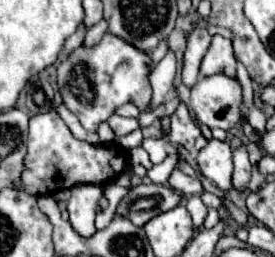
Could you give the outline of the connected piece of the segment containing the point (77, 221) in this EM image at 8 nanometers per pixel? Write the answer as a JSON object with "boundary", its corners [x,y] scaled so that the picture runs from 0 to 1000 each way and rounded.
{"boundary":[[[291,712],[255,728],[255,782],[247,782],[247,837],[255,837],[255,875],[269,899],[320,930],[349,907],[342,883],[342,844],[349,844],[349,805],[356,774],[371,767],[371,720],[335,720],[335,712]]]}

